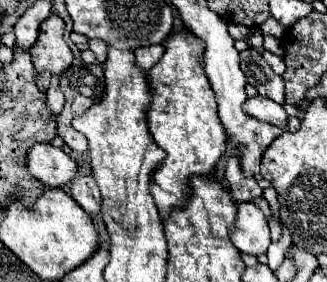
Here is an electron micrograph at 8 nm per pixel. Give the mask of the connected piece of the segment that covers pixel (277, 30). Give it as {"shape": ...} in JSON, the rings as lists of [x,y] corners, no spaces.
{"shape":[[[271,16],[269,20],[265,20],[259,28],[261,28],[261,32],[263,32],[263,34],[275,36],[275,38],[281,38],[281,36],[283,36],[283,32],[285,32],[285,26],[281,26],[273,16]]]}

